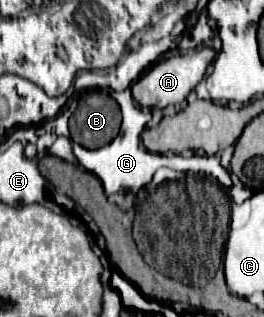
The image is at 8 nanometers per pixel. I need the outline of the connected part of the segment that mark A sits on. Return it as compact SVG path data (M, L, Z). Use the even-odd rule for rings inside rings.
M203 46L199 52L195 54L181 54L181 56L171 56L165 58L161 62L157 62L153 68L149 68L131 88L133 98L141 104L141 106L149 106L149 108L167 108L167 106L177 106L181 104L189 92L195 90L195 86L205 78L209 64L215 60L217 50L213 46Z

